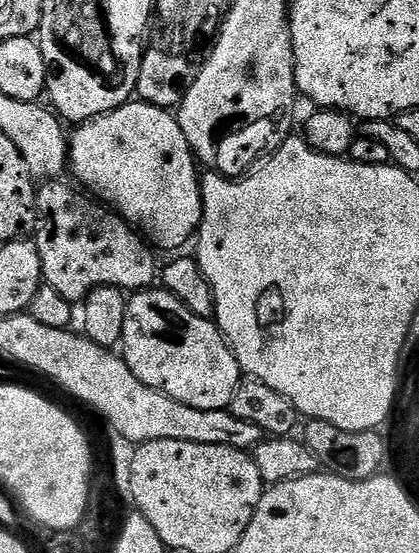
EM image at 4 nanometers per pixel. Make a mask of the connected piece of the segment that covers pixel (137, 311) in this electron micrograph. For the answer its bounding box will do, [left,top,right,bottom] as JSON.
[120,288,244,409]

